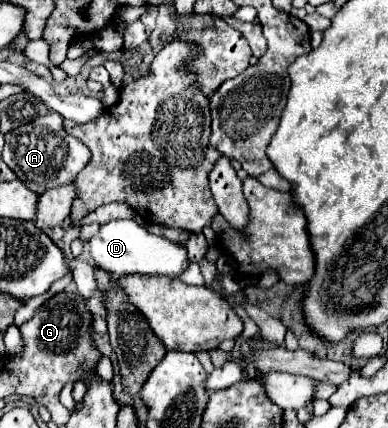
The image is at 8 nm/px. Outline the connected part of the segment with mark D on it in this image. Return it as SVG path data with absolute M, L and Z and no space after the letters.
M113 220L101 226L101 230L89 238L89 252L95 260L97 268L121 276L121 274L165 274L165 276L179 276L187 270L187 250L177 244L169 242L161 236L155 236L141 228L135 220Z

